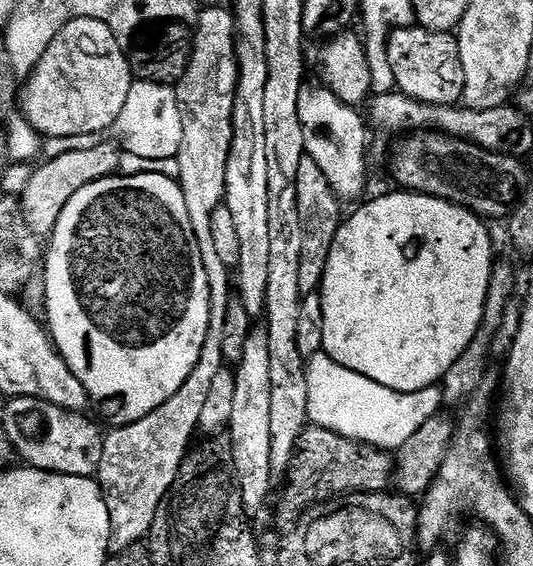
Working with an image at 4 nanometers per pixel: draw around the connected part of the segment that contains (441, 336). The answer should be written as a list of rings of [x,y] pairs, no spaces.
[[[392,191],[386,196],[377,196],[374,200],[366,199],[358,212],[353,212],[350,216],[348,213],[341,221],[341,229],[335,234],[335,242],[331,242],[331,254],[327,258],[319,289],[323,306],[323,351],[335,362],[339,362],[339,366],[347,366],[347,370],[355,370],[355,374],[363,374],[371,378],[371,382],[379,382],[379,386],[387,386],[396,392],[418,392],[440,385],[447,370],[451,370],[451,366],[459,362],[462,354],[473,345],[473,339],[482,331],[495,251],[489,237],[488,223],[476,216],[470,208],[418,192]]]

